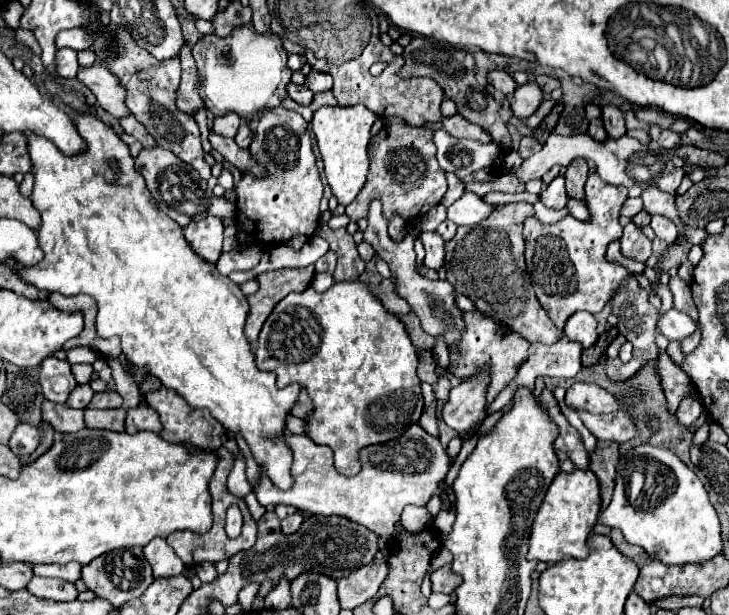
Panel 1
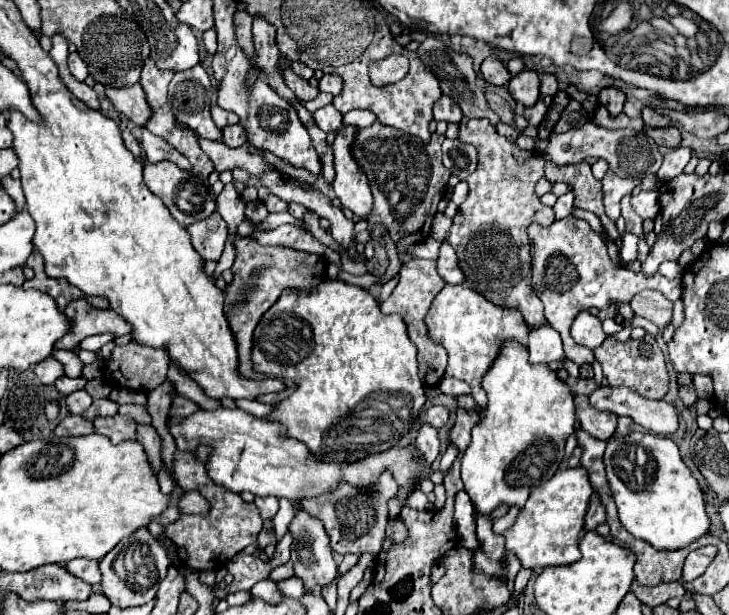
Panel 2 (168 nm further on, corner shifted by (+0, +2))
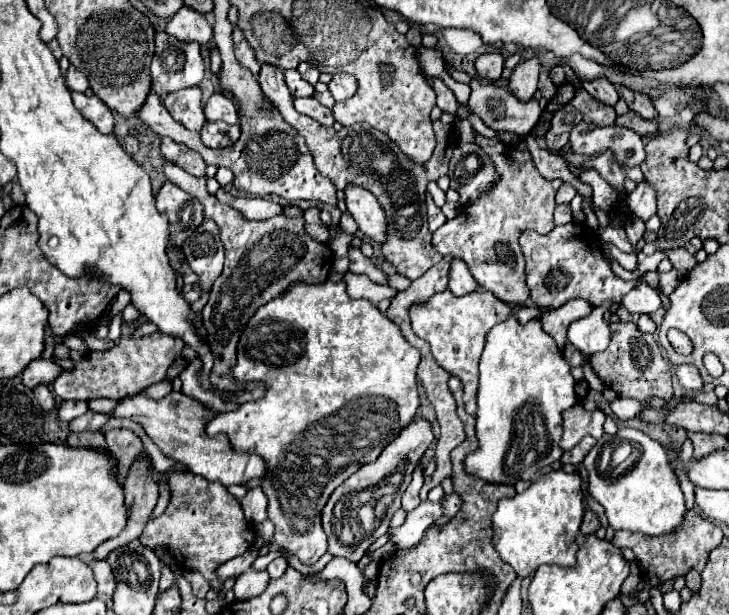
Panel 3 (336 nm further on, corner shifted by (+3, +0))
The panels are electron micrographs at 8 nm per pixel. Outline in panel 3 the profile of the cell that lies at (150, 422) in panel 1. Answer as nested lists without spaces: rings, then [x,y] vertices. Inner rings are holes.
[[[146,454],[136,456],[134,464],[130,466],[128,474],[124,476],[124,490],[126,490],[126,504],[128,504],[128,508],[132,508],[132,512],[128,516],[128,524],[126,524],[124,532],[120,532],[120,536],[116,536],[116,540],[108,540],[108,544],[100,544],[100,548],[96,548],[96,552],[92,552],[92,556],[98,560],[104,560],[108,556],[108,552],[120,548],[122,544],[132,542],[144,530],[150,512],[154,510],[154,506],[158,502],[158,482],[154,480],[154,464],[152,464],[150,456],[146,456]]]

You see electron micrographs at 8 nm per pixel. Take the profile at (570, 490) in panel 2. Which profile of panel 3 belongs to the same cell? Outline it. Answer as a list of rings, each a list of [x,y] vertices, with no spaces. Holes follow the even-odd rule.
[[[552,470],[542,474],[534,484],[530,484],[522,494],[516,494],[512,500],[504,498],[498,504],[498,510],[492,516],[494,528],[494,548],[504,562],[508,562],[518,578],[530,576],[536,572],[540,564],[558,564],[558,566],[572,566],[576,562],[576,534],[582,522],[584,506],[582,506],[582,480],[576,472]]]

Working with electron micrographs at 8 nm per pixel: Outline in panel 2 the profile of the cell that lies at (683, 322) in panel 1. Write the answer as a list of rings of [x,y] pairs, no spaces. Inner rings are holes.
[[[643,290],[635,294],[635,298],[629,304],[635,316],[643,316],[661,328],[671,322],[673,302],[667,300],[663,294],[659,294],[657,290]]]

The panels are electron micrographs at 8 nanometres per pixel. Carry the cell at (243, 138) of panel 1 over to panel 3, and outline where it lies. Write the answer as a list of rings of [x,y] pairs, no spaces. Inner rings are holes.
[[[208,122],[200,134],[202,134],[204,146],[226,148],[240,138],[240,126],[228,126],[224,122]]]

